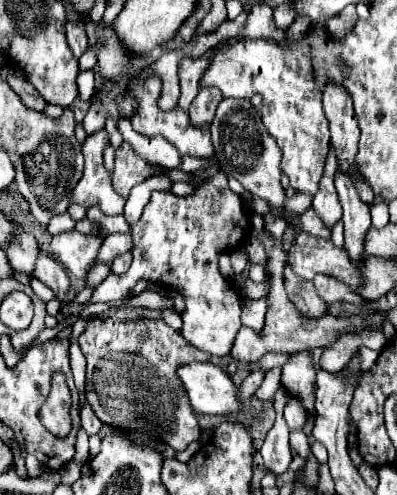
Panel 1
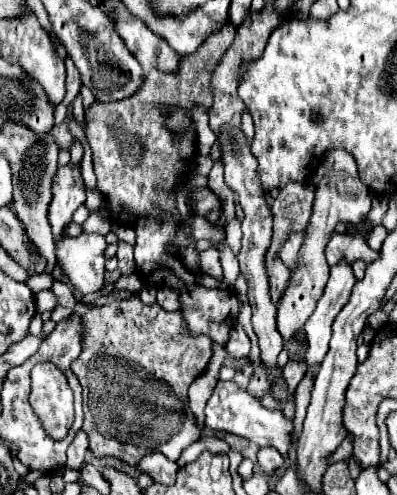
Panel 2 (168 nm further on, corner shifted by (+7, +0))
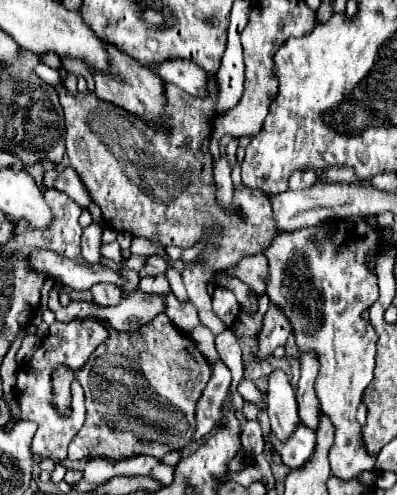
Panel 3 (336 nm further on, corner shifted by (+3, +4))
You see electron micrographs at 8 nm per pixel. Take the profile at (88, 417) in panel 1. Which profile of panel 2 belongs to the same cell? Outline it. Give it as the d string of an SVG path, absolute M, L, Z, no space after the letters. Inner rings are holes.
M78 431L76 439L74 439L72 445L68 447L68 461L66 461L66 467L68 467L68 469L74 469L74 471L80 471L86 451L88 451L88 437L86 437L82 431Z

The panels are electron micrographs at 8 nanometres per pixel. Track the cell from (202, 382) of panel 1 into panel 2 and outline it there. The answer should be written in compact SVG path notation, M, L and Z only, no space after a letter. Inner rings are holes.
M218 381L209 403L210 406L207 404L206 411L204 411L204 417L206 417L204 425L208 429L250 439L260 447L276 447L282 453L282 457L288 457L288 451L294 443L294 423L288 421L282 411L264 409L256 397L240 389L234 381Z

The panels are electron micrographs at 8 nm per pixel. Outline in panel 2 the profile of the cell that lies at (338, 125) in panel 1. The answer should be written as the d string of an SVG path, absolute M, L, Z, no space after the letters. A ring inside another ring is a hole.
M332 149L332 153L326 153L324 159L326 159L326 175L316 185L314 209L308 227L304 231L304 243L298 253L298 267L290 273L290 281L276 309L276 327L284 341L302 329L304 321L312 315L312 309L316 307L320 293L324 291L330 273L324 249L330 241L330 235L334 233L336 223L358 223L362 215L370 211L370 201L372 201L370 189L362 181L358 181L360 177L356 175L356 161L352 161L350 153L344 153L344 149Z

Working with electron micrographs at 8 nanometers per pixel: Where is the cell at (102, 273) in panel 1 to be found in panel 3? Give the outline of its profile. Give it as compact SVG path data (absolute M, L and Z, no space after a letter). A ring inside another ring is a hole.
M114 241L114 243L108 243L108 245L102 245L102 255L106 259L112 259L116 263L122 261L122 255L120 255L120 245Z

